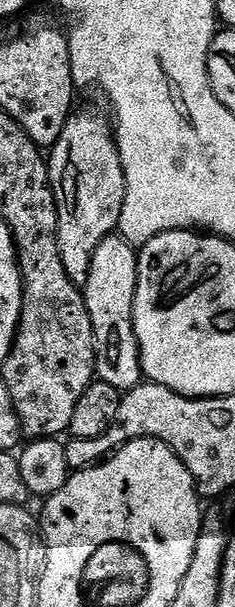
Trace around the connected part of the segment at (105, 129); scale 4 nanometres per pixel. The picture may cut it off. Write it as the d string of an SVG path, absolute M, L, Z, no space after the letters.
M95 111L72 113L65 129L61 129L61 137L50 148L49 174L59 218L61 265L65 265L69 281L83 288L97 245L116 234L125 205L125 173L108 116L106 119Z

